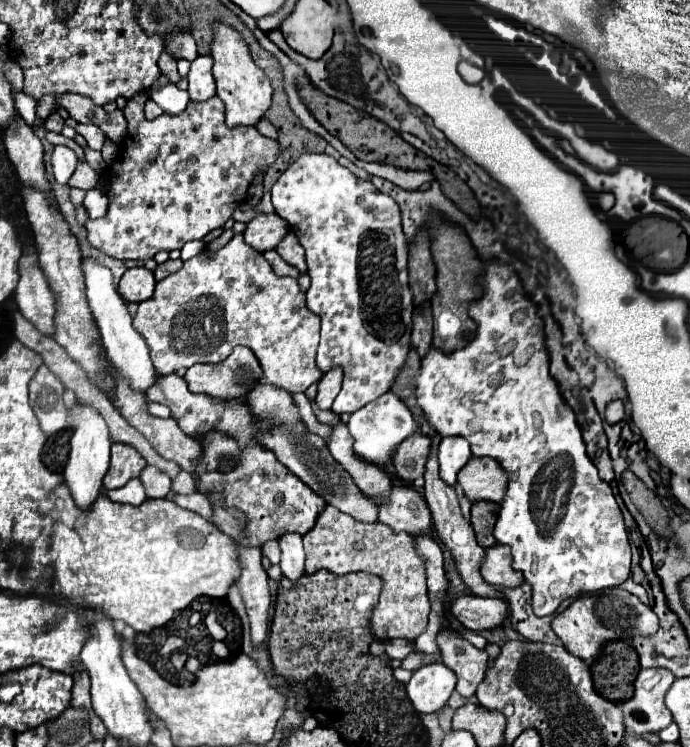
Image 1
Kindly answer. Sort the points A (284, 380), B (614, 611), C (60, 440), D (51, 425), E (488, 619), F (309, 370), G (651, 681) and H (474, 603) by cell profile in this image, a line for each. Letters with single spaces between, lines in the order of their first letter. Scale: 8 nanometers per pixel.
A F
B
C
D
E H
G

